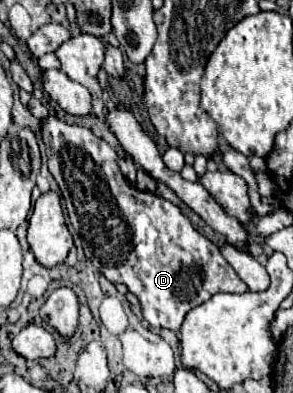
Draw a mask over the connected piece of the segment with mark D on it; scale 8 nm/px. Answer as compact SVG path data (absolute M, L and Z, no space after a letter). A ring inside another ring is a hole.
M51 116L43 120L43 140L49 148L47 166L65 198L69 222L83 238L83 248L85 242L87 248L97 248L97 250L85 250L85 256L109 282L125 284L129 292L133 292L139 298L143 318L149 322L149 326L169 328L177 332L185 320L185 314L195 306L207 302L213 294L219 292L241 294L247 290L247 284L235 274L235 270L225 260L221 250L201 232L197 232L189 222L189 218L173 202L151 192L141 192L123 178L117 166L117 152L103 138L97 138L89 128L77 124L69 126L67 122Z

